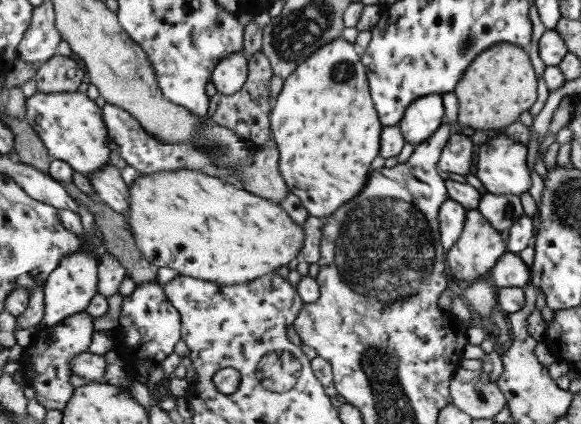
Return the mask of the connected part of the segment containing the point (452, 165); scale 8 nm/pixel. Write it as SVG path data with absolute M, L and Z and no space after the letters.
M456 133L448 141L439 163L439 169L452 177L466 176L472 170L473 159L473 138Z

